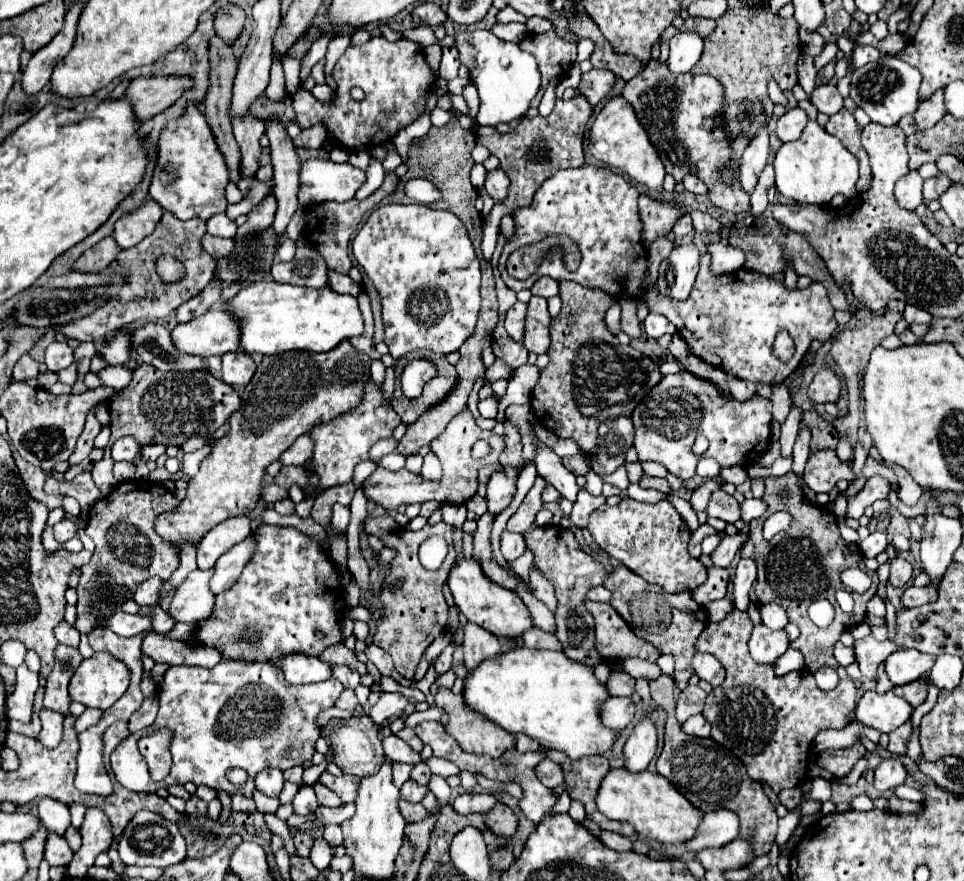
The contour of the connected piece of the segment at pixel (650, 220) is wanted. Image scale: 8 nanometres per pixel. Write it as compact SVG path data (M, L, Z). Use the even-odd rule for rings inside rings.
M639 197L639 217L643 223L641 243L649 247L655 239L669 235L673 223L681 217L683 203L659 203L649 197Z

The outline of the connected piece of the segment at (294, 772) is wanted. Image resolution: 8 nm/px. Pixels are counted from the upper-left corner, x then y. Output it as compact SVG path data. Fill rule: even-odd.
M291 767L291 769L283 771L283 777L285 777L285 781L291 781L291 783L295 783L299 787L305 785L303 783L303 767Z

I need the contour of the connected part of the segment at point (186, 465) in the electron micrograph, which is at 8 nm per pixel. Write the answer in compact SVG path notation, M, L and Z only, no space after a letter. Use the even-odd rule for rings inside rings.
M207 447L207 451L205 449L197 449L197 451L193 451L193 453L187 453L185 457L183 457L183 471L189 475L189 477L193 477L195 475L195 471L199 469L199 465L201 465L201 461L205 459L205 455L209 455L211 453L211 447Z

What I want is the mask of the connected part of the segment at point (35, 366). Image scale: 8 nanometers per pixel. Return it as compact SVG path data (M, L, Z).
M23 355L13 369L13 381L23 381L29 377L37 377L39 373L39 363L35 359L31 359L29 355Z

